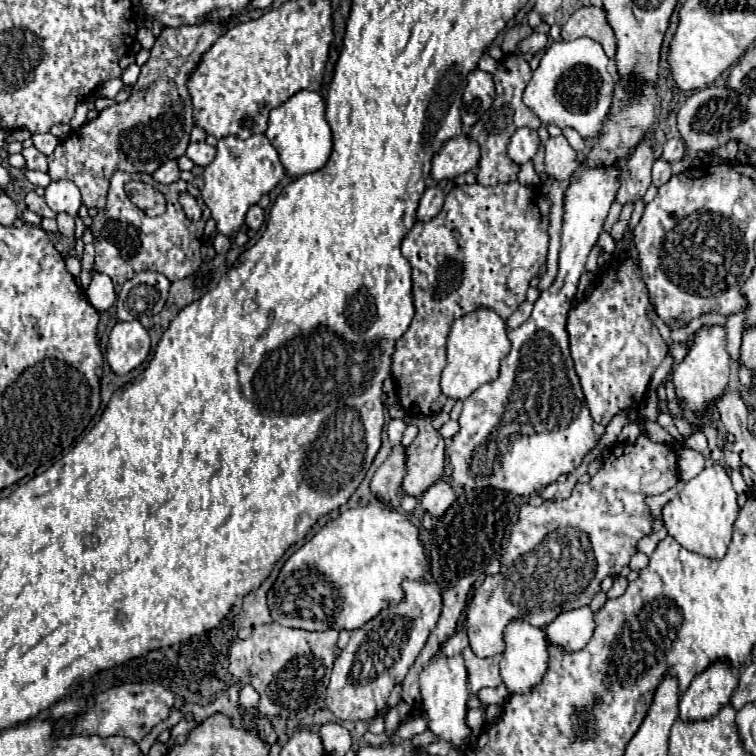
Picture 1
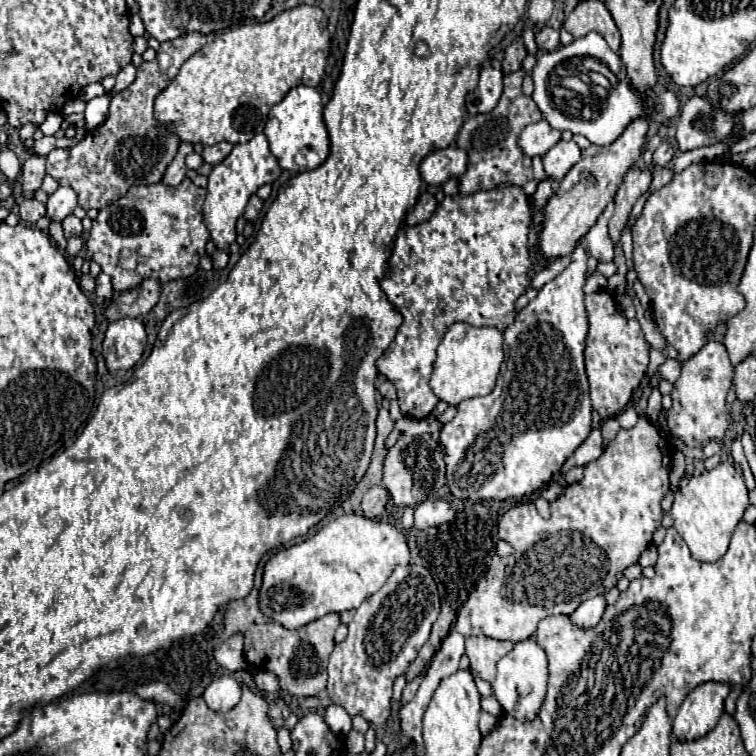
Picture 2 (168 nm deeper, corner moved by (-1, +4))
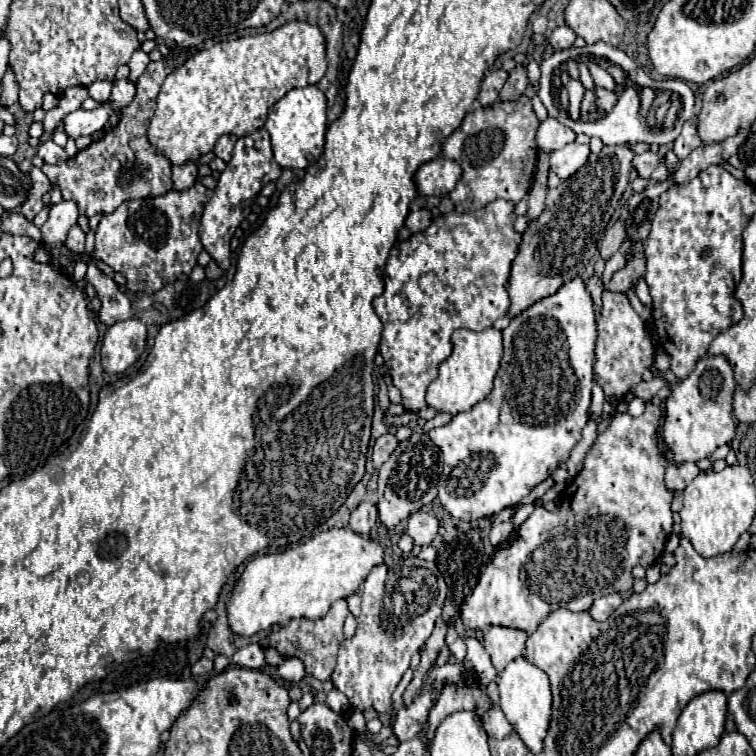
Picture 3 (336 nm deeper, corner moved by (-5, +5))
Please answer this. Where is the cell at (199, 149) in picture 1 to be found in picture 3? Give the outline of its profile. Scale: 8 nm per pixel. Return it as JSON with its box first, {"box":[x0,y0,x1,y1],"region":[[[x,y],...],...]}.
{"box":[213,135,237,163],"region":[[[223,135],[223,137],[217,141],[213,153],[227,163],[227,161],[231,159],[231,155],[233,155],[233,145],[235,145],[235,141],[237,141],[235,135]]]}

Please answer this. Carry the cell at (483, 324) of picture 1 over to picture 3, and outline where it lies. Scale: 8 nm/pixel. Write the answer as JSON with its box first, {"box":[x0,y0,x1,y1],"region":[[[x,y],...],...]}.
{"box":[427,327,503,415],"region":[[[487,327],[483,331],[457,329],[453,333],[453,353],[439,365],[439,377],[427,387],[427,407],[437,413],[457,415],[469,411],[493,391],[493,379],[503,357],[501,331]]]}

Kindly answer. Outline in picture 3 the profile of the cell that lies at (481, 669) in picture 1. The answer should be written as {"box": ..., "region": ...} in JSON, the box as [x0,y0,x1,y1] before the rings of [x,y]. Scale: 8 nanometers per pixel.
{"box":[483,625,529,673],"region":[[[491,625],[483,633],[483,647],[499,673],[505,669],[507,663],[523,655],[525,651],[523,645],[527,637],[529,635],[521,629],[511,629],[511,627],[501,627],[501,625]]]}

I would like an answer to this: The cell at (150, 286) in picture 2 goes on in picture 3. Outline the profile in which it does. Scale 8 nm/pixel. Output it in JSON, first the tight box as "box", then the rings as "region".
{"box":[85,263,133,325],"region":[[[93,263],[87,266],[85,281],[95,287],[97,297],[101,299],[101,311],[99,311],[101,323],[113,325],[117,321],[129,319],[133,315],[131,301],[127,299],[127,295],[123,291],[119,291],[115,281],[111,277],[103,275],[103,272],[99,271]]]}

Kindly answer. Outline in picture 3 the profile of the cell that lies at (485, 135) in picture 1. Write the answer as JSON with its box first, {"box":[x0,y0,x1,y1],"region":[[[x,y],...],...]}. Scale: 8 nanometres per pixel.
{"box":[441,95,539,213],"region":[[[523,95],[515,103],[497,103],[491,109],[477,107],[467,113],[461,127],[451,133],[441,155],[461,167],[461,179],[449,193],[457,213],[473,213],[495,199],[505,199],[517,205],[529,191],[537,161],[535,133],[539,119],[533,113],[531,101]]]}

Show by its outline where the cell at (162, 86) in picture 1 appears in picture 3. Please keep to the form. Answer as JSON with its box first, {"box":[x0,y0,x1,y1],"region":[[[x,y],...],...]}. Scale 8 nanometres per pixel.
{"box":[41,53,193,217],"region":[[[193,53],[165,57],[147,65],[145,73],[137,79],[137,97],[131,105],[121,109],[119,125],[105,133],[103,139],[91,143],[87,149],[79,151],[73,159],[63,161],[61,165],[43,165],[41,171],[53,181],[65,201],[75,201],[79,213],[93,217],[95,213],[113,213],[123,201],[159,197],[173,189],[171,183],[171,163],[159,155],[153,145],[147,141],[147,125],[155,109],[155,97],[159,93],[165,77],[185,63]]]}

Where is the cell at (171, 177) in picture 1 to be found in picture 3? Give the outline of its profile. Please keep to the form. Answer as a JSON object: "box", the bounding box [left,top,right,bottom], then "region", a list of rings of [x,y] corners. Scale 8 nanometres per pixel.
{"box":[173,163,199,191],"region":[[[187,163],[187,165],[181,165],[181,167],[173,165],[173,189],[175,191],[185,191],[197,181],[199,181],[199,175],[197,175],[195,163]]]}

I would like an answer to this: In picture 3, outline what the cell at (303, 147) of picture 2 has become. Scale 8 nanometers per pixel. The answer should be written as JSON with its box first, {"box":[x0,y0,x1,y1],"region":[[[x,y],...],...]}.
{"box":[265,85,327,169],"region":[[[307,85],[303,89],[291,89],[283,99],[269,107],[269,115],[265,121],[265,129],[271,135],[273,159],[287,169],[307,169],[313,165],[325,147],[325,131],[327,131],[327,101],[323,91],[315,85]]]}

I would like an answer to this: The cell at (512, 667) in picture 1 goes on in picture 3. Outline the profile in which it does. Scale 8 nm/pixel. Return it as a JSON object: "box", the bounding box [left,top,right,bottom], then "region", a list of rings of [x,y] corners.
{"box":[499,657,551,753],"region":[[[519,657],[511,661],[505,671],[499,677],[499,695],[501,695],[501,709],[507,717],[507,721],[513,725],[515,733],[521,737],[525,747],[531,753],[543,751],[543,739],[547,735],[549,723],[551,723],[551,689],[549,679],[541,669],[537,669],[533,663],[525,661],[525,657]]]}

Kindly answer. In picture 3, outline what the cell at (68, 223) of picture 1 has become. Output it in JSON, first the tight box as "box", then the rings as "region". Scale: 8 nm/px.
{"box":[67,225,85,255],"region":[[[75,225],[71,231],[69,231],[69,237],[67,237],[67,249],[71,251],[71,253],[77,253],[77,255],[81,255],[83,253],[83,249],[85,249],[85,233],[81,231],[81,227],[79,225]]]}

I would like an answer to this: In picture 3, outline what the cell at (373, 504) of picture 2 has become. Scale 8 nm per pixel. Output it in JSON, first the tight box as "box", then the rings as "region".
{"box":[349,503,377,535],"region":[[[361,503],[349,519],[349,529],[359,535],[369,535],[371,527],[377,523],[377,507],[375,503]]]}

